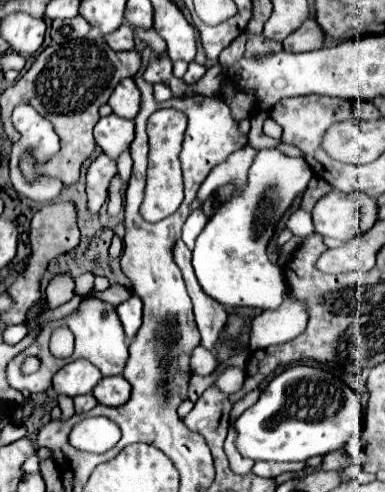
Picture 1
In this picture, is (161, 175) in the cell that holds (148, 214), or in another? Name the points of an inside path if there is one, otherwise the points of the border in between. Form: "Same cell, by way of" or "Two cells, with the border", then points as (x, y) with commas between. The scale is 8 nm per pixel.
Same cell, by way of (151, 194)

